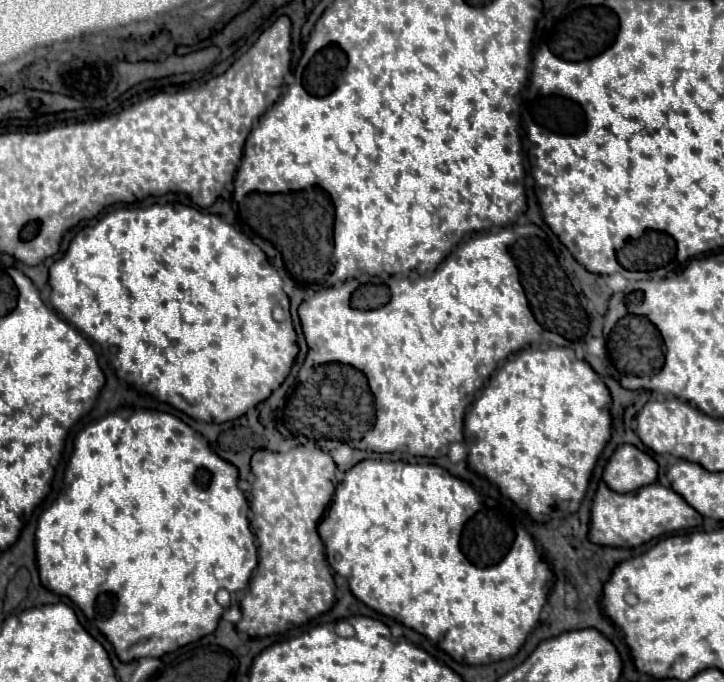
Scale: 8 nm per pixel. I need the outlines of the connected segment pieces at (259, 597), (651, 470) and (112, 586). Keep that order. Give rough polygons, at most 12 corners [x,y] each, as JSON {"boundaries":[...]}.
{"boundaries":[[[312,446],[251,458],[259,566],[237,630],[331,610],[319,538],[335,462]],[[633,444],[609,458],[603,480],[633,492],[657,480],[657,462]],[[125,404],[75,438],[41,582],[123,662],[257,566],[235,464]]]}

